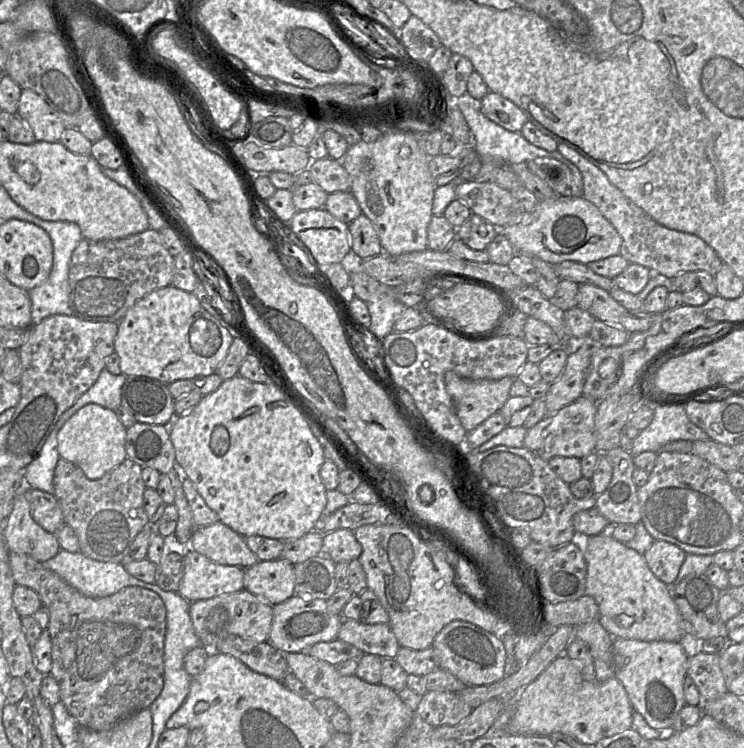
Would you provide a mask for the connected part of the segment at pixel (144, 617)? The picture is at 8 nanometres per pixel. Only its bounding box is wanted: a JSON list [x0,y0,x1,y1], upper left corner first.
[9,552,166,732]

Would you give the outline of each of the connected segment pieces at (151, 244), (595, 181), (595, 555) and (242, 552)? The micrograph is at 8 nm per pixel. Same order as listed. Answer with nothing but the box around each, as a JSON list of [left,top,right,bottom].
[[69,229,174,322],[557,143,723,279],[583,535,683,642],[188,521,260,569]]

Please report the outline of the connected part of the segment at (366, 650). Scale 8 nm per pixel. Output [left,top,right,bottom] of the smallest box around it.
[337,620,400,659]

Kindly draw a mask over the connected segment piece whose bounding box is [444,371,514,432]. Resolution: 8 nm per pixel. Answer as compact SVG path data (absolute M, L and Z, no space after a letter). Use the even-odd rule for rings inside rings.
M454 371L444 375L445 389L451 397L456 414L467 432L472 431L493 413L499 411L510 397L509 391L514 378L506 376L497 380L471 380L460 377Z

